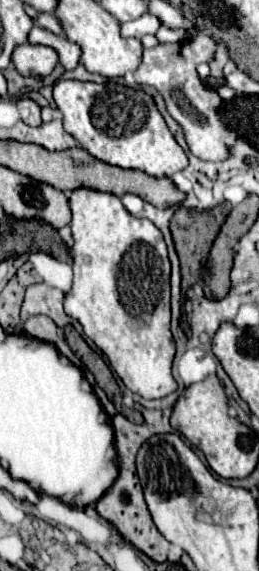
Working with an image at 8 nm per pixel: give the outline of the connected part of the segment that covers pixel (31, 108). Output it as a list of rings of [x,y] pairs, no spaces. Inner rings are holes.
[[[19,99],[17,101],[17,109],[21,109],[21,111],[27,113],[27,119],[25,119],[27,125],[39,127],[43,123],[41,121],[41,107],[35,101],[31,101],[31,99]]]

